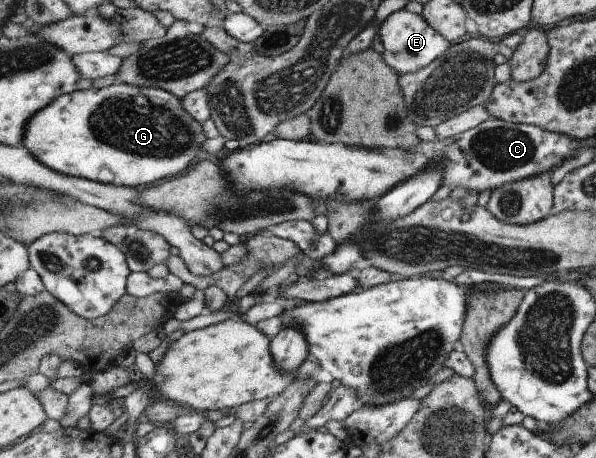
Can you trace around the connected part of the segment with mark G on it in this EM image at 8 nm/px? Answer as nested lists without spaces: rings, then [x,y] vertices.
[[[116,80],[111,86],[100,90],[77,90],[57,98],[51,106],[47,106],[47,110],[35,114],[33,122],[27,126],[29,130],[25,132],[22,146],[31,152],[33,158],[41,160],[41,164],[45,162],[45,166],[67,176],[137,189],[150,187],[185,174],[201,155],[207,155],[203,142],[207,142],[210,136],[205,136],[201,120],[195,120],[185,110],[181,100],[183,98],[163,88],[133,86],[123,80]]]

